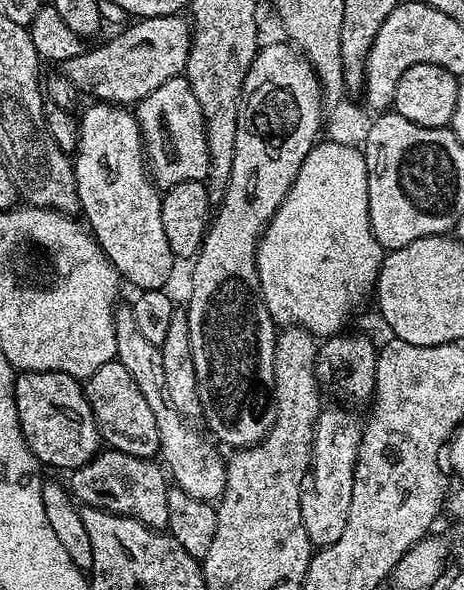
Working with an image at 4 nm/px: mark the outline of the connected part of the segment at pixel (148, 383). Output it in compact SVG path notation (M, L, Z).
M130 305L116 306L113 333L117 337L115 359L121 365L125 365L125 369L129 369L133 381L137 381L137 389L141 389L145 401L149 401L149 409L153 409L153 418L157 421L157 433L161 433L159 455L174 486L185 489L189 497L197 497L204 501L217 501L222 497L225 489L227 465L224 456L219 456L218 449L220 448L214 442L206 443L191 428L194 426L184 419L181 413L177 413L177 409L171 407L169 397L165 393L165 372L161 366L159 347L153 345L153 341L149 341L141 334L137 321L133 318L133 309Z

